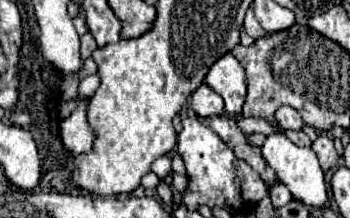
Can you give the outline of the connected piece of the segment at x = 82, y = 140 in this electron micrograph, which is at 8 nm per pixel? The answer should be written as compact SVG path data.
M87 99L79 101L71 117L63 119L59 125L63 145L71 153L85 153L93 145L93 129L89 127L85 115L87 115Z

